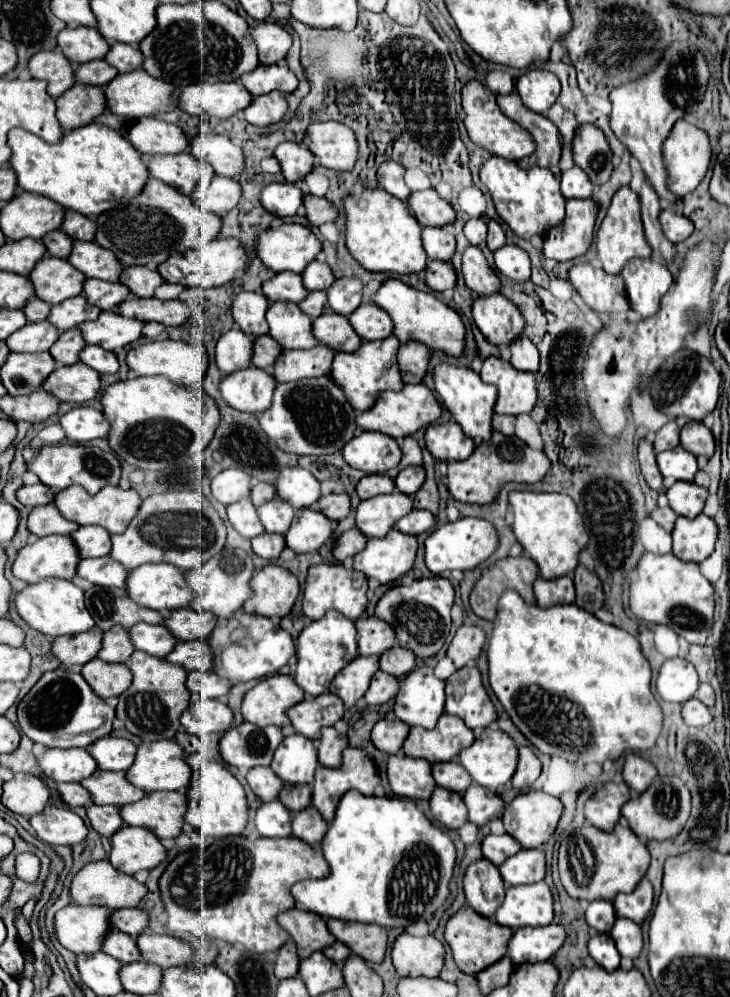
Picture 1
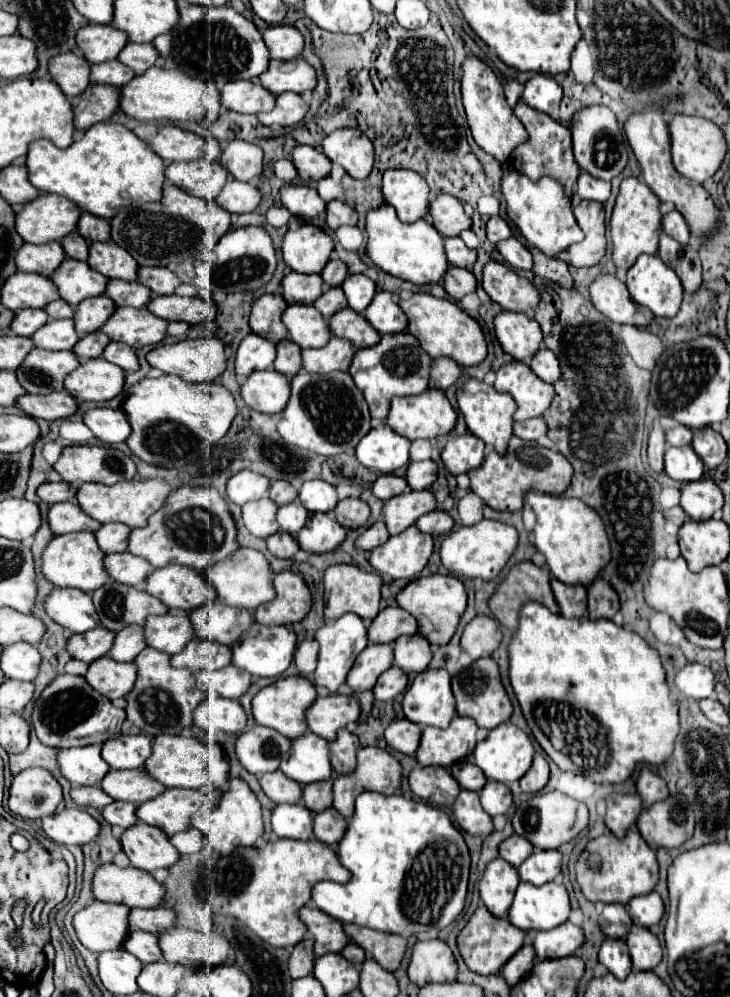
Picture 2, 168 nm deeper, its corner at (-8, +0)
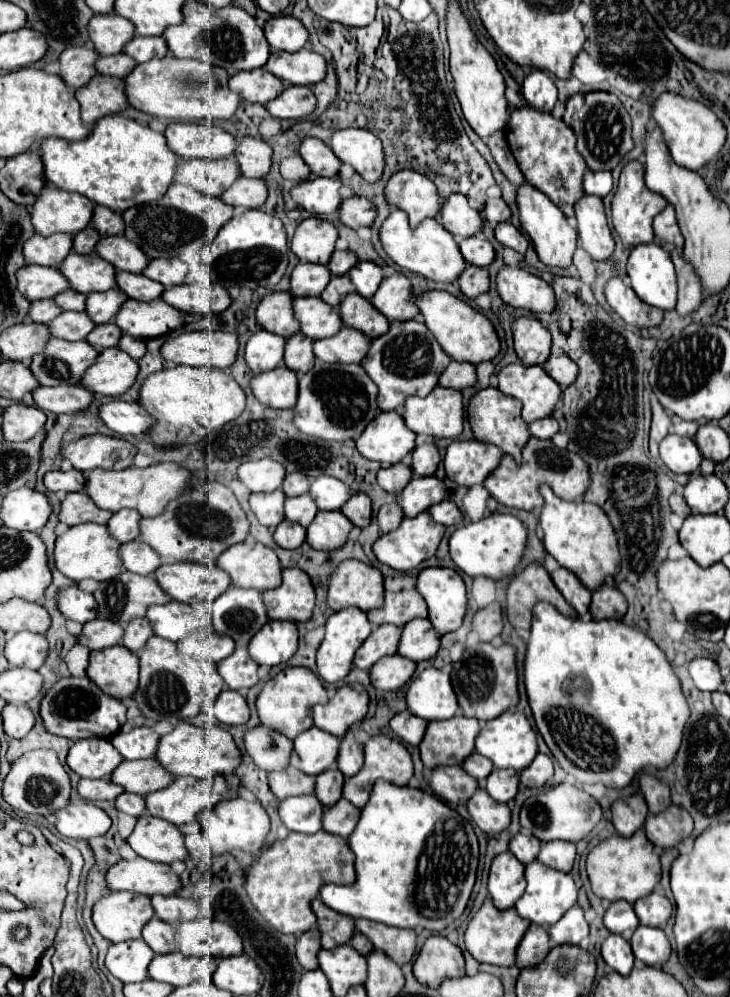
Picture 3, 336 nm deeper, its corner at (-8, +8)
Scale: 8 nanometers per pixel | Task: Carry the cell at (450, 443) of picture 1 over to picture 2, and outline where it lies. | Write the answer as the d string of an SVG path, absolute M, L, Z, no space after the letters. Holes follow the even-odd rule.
M474 435L452 437L442 451L444 467L450 475L460 475L484 463L484 443Z

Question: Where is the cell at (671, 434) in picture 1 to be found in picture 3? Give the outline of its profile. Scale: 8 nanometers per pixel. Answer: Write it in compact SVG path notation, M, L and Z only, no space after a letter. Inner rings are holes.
M678 421L678 423L674 423L672 425L672 433L676 433L676 435L680 435L680 437L694 437L696 435L696 431L698 431L698 423L694 421Z

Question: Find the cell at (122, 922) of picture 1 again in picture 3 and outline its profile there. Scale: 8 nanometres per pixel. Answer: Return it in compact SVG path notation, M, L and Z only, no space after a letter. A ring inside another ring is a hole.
M152 895L150 901L152 901L154 915L162 921L168 921L170 925L178 925L182 921L190 921L200 915L200 911L192 899L184 899L178 895L170 895L170 897Z

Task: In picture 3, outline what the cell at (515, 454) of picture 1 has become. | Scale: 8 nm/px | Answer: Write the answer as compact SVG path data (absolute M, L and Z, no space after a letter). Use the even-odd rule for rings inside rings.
M530 437L522 449L522 463L516 463L510 455L502 455L500 465L486 477L484 487L498 503L506 507L534 511L540 509L544 503L538 493L540 483L548 483L552 491L562 499L578 499L584 493L584 489L588 489L588 465L580 455L570 453L568 449L558 449L552 441Z

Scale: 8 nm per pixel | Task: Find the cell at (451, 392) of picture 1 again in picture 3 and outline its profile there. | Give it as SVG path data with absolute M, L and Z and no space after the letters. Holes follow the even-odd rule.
M486 387L486 389L476 391L472 395L470 403L468 403L468 421L470 421L470 427L474 431L474 437L478 441L492 443L492 445L500 447L504 453L508 453L516 461L520 461L520 449L524 447L524 443L530 437L528 427L526 427L524 419L520 417L520 409L522 409L520 401L516 401L514 397L508 397L508 395L500 393L494 387Z

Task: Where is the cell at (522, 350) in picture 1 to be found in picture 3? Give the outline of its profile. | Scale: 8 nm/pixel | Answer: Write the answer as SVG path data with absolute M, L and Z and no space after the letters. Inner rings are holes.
M550 355L542 367L552 379L558 381L560 387L568 387L570 381L574 381L576 373L578 373L576 363L566 355Z

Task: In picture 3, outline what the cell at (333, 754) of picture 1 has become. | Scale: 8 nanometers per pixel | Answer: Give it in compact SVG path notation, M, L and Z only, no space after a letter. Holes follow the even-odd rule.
M348 731L342 741L340 741L340 751L338 751L338 769L344 773L344 777L356 775L364 763L364 751L362 743L354 737L352 731Z

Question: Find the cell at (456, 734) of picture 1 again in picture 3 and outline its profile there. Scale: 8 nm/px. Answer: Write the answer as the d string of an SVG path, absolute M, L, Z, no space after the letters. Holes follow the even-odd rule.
M452 717L446 721L430 721L426 735L420 743L420 757L426 769L434 769L436 765L460 765L464 757L474 751L474 739L480 731L480 725L474 717Z

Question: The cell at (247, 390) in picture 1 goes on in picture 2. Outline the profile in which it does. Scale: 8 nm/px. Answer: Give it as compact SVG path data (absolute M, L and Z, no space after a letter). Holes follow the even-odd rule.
M254 371L242 385L242 397L250 409L262 413L282 413L288 405L290 383L278 371Z

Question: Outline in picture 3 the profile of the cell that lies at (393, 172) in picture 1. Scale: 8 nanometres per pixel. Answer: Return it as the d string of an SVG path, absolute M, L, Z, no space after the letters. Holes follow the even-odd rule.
M414 169L396 171L386 183L386 201L406 211L412 227L416 227L426 217L438 215L438 199L438 191L432 181Z

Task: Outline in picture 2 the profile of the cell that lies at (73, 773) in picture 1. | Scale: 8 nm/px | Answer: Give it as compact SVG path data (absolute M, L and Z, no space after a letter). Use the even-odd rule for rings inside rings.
M100 745L60 749L58 765L60 765L62 775L74 787L98 785L110 771L110 765L100 755Z

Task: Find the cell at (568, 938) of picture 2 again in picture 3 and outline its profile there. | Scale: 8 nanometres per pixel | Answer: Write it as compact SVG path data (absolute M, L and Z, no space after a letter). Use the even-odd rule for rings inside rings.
M578 905L568 909L568 913L548 929L550 941L554 945L578 945L584 937L588 937L588 923Z

